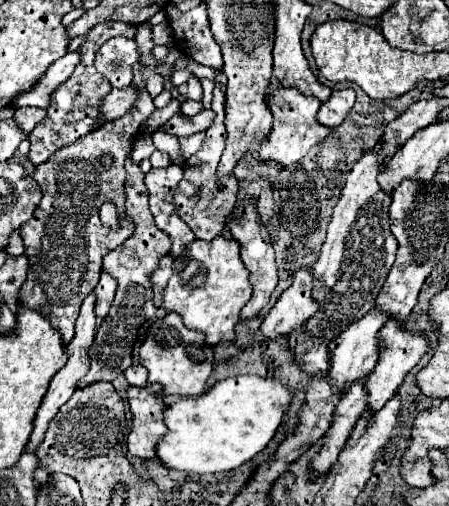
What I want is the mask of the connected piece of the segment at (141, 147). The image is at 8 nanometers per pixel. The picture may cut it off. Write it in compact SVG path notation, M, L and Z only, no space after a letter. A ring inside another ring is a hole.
M143 134L139 136L139 140L133 144L133 154L131 154L131 162L139 164L143 158L149 158L155 152L155 146L151 142L151 134Z

